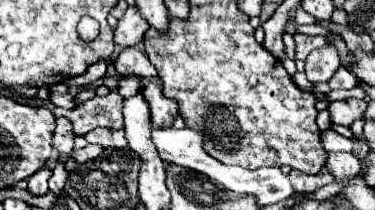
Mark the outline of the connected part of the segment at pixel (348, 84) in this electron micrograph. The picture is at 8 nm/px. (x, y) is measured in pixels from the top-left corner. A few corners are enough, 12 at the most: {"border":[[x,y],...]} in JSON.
{"border":[[340,67],[328,81],[330,89],[352,89],[356,77],[348,69]]}

